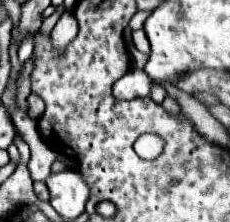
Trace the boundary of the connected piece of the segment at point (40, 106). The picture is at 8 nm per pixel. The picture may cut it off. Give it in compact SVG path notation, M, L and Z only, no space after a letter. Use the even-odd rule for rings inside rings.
M29 94L29 98L27 98L27 112L29 112L29 116L33 120L37 120L37 118L43 116L43 110L45 110L43 100L39 96L35 96L35 94Z

